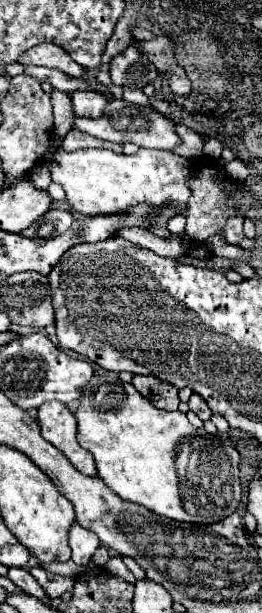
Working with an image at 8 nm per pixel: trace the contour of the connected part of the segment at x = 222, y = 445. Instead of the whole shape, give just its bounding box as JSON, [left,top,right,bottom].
[75,373,241,523]

